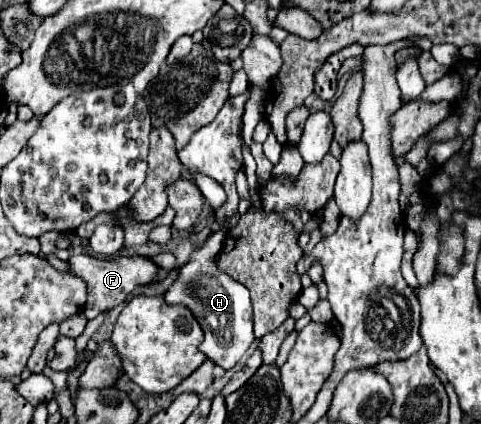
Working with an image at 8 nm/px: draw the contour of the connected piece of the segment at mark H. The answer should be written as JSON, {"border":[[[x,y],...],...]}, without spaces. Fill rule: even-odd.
{"border":[[[218,231],[206,239],[202,247],[198,247],[190,259],[178,267],[176,281],[164,291],[164,301],[172,305],[184,305],[192,311],[196,321],[204,331],[204,341],[200,343],[200,351],[216,365],[224,369],[232,369],[240,357],[248,351],[254,341],[252,333],[252,305],[248,289],[224,275],[218,269],[216,259],[224,243],[224,231]]]}

